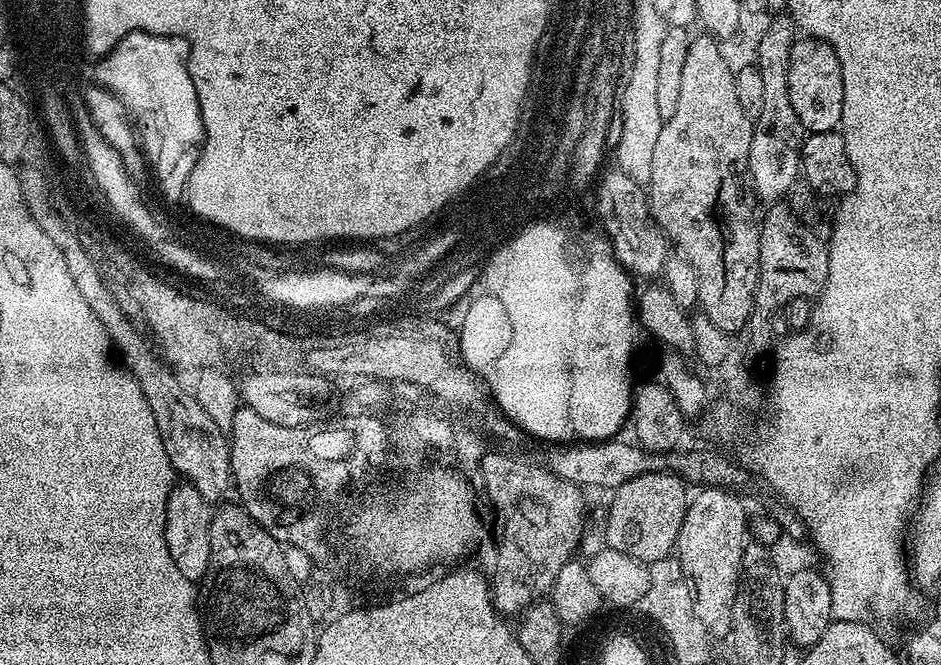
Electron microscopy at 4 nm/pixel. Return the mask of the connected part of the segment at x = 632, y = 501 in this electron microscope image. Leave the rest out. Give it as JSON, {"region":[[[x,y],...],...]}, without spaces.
{"region":[[[665,470],[638,474],[614,489],[612,501],[608,504],[608,521],[604,524],[604,540],[612,548],[604,548],[586,560],[590,580],[598,590],[621,603],[635,600],[644,591],[644,572],[632,563],[628,568],[630,578],[618,578],[621,554],[629,556],[629,561],[646,564],[667,560],[673,555],[688,506],[689,489],[684,486],[685,481],[676,472]]]}

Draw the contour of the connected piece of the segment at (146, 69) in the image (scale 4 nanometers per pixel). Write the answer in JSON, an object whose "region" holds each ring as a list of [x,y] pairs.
{"region":[[[151,27],[138,28],[129,33],[124,33],[121,39],[124,41],[124,96],[121,102],[127,108],[127,114],[134,121],[135,127],[138,129],[138,136],[141,141],[153,140],[154,143],[160,144],[160,164],[164,167],[164,172],[169,176],[172,181],[177,185],[186,186],[190,182],[190,174],[192,173],[192,167],[189,162],[196,160],[200,155],[203,155],[203,151],[206,150],[208,128],[206,126],[204,106],[201,103],[199,96],[199,89],[194,77],[192,76],[192,67],[189,62],[189,43],[186,42],[180,34],[170,33],[168,31],[153,30]]]}

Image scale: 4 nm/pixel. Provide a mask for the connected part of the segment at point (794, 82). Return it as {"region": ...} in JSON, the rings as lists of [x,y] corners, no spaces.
{"region":[[[796,38],[786,74],[790,104],[805,133],[835,132],[842,118],[842,66],[838,54],[824,40]]]}

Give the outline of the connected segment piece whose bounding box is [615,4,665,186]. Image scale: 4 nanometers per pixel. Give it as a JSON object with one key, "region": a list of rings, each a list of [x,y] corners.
{"region":[[[639,4],[638,29],[640,42],[635,43],[635,65],[625,86],[625,93],[619,98],[619,102],[626,108],[618,115],[620,141],[616,144],[615,167],[634,182],[646,186],[650,182],[650,162],[654,158],[654,146],[658,143],[658,134],[662,134],[665,122],[658,114],[658,102],[652,99],[657,74],[653,52],[654,48],[662,46],[660,36],[656,36],[656,32],[660,32],[660,20],[656,20],[656,12],[652,12],[648,4]]]}

